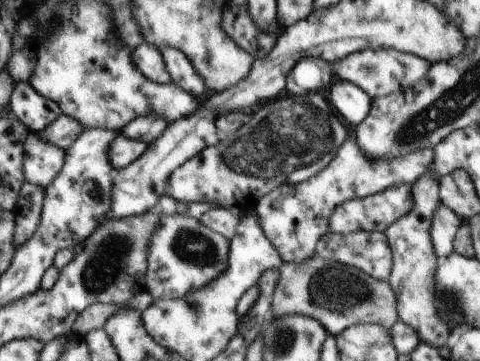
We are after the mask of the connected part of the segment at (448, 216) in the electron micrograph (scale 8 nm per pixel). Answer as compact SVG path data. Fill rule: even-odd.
M440 205L433 214L430 236L439 261L446 259L453 249L453 240L464 221L449 207Z

